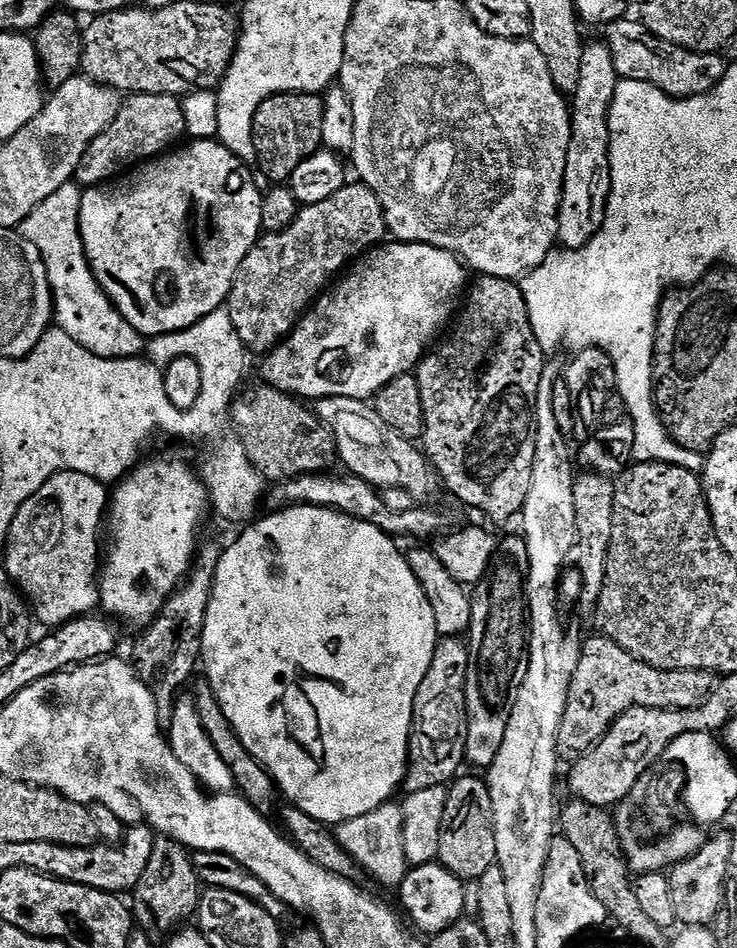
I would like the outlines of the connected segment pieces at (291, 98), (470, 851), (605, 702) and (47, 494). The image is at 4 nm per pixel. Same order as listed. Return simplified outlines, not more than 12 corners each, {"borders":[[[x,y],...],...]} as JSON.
{"borders":[[[280,92],[254,114],[259,175],[288,182],[322,148],[323,95]],[[487,779],[448,788],[438,863],[479,882],[496,863]],[[583,641],[556,739],[587,754],[626,710],[698,708],[710,672],[658,670]],[[51,476],[2,566],[55,630],[99,605],[109,489]]]}

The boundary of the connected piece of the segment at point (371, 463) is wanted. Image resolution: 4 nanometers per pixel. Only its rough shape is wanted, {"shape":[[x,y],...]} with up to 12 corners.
{"shape":[[315,401],[339,463],[377,490],[441,491],[413,441],[371,403]]}

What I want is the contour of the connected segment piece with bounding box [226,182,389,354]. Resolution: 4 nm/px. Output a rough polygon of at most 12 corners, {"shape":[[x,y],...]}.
{"shape":[[346,183],[261,235],[226,301],[267,354],[388,235],[378,194]]}

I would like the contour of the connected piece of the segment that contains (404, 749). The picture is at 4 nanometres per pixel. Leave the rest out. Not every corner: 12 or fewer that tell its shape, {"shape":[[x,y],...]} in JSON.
{"shape":[[313,504],[221,551],[200,651],[335,826],[395,797],[438,643],[397,541]]}

